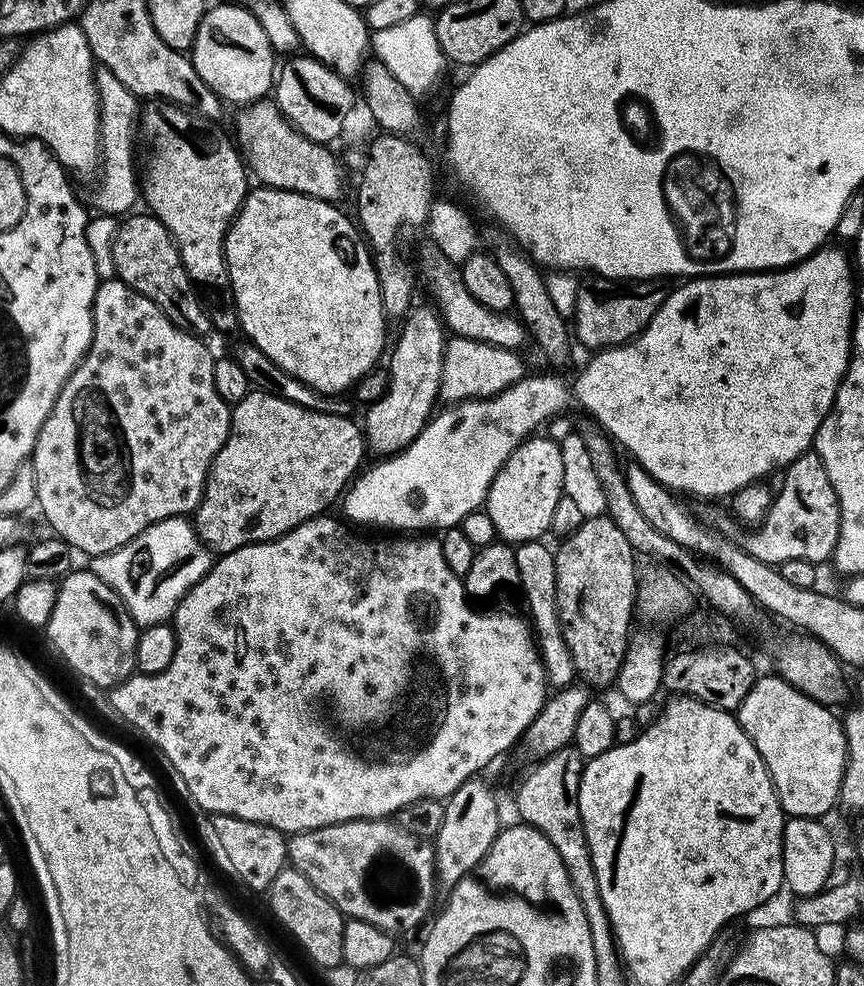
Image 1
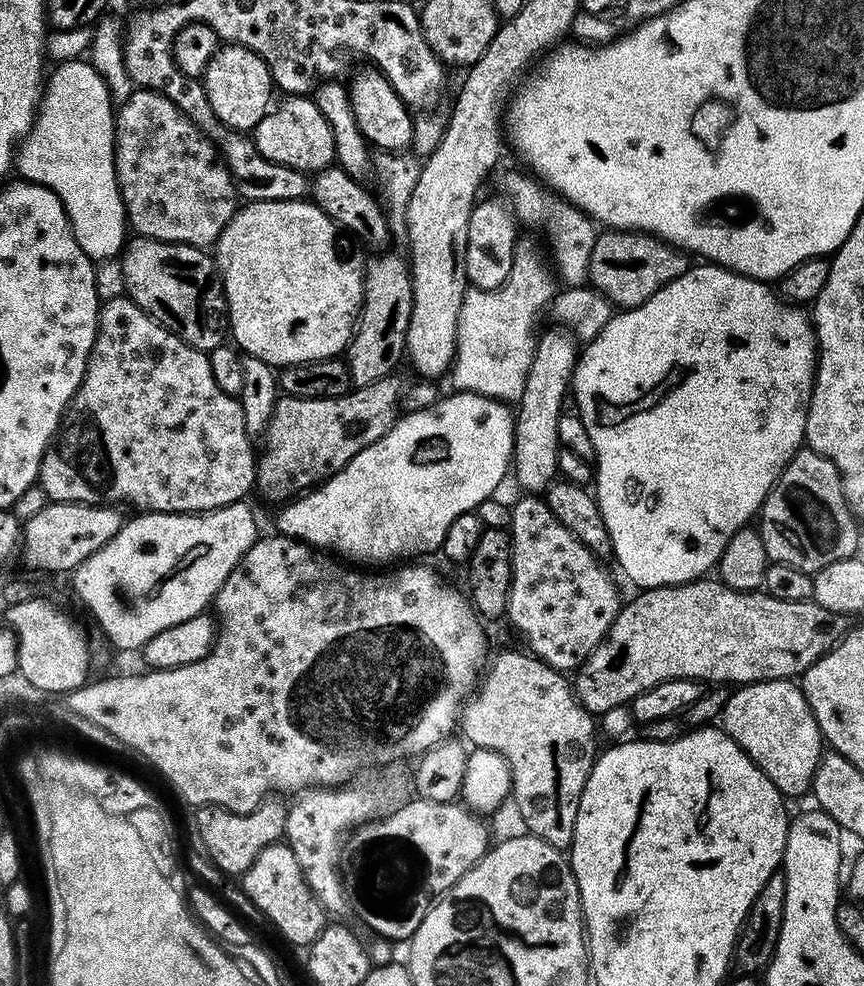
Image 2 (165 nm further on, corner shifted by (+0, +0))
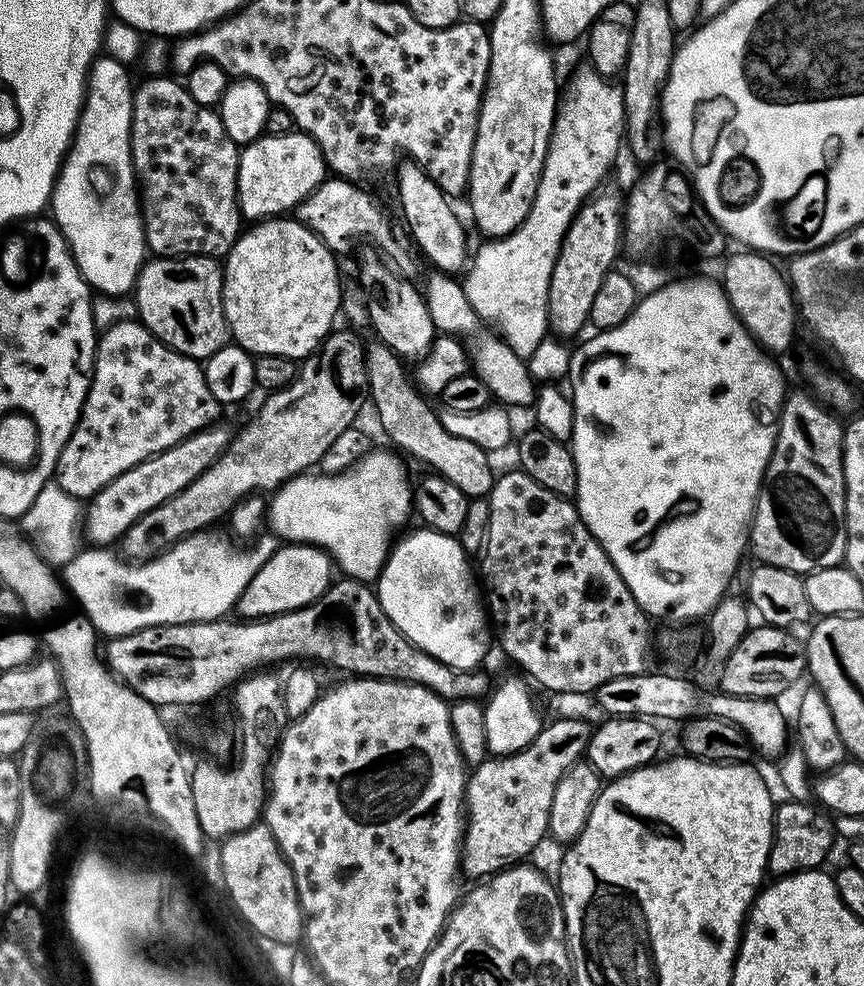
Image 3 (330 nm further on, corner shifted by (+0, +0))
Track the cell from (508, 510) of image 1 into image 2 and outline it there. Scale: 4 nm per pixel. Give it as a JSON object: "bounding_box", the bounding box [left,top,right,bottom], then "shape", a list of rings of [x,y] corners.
{"bounding_box":[511,328,578,494],"shape":[[[560,328],[539,337],[536,342],[536,357],[526,378],[525,390],[518,401],[516,437],[512,447],[511,469],[516,480],[528,494],[540,494],[558,476],[558,454],[561,450],[558,420],[562,413],[560,403],[570,392],[572,371],[578,359],[578,341],[571,332]]]}

